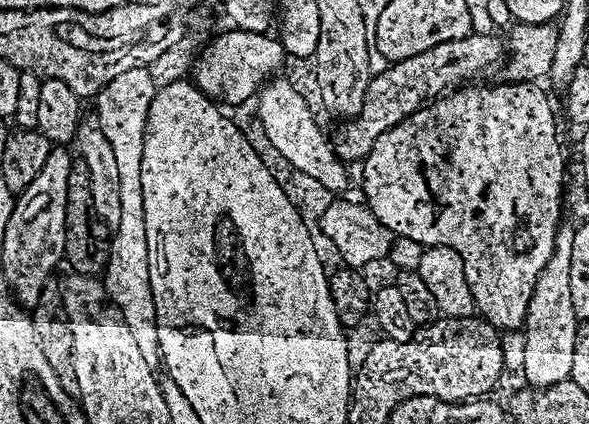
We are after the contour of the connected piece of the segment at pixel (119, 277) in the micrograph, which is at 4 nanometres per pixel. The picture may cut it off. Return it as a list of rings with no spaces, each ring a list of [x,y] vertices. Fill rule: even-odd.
[[[144,67],[133,71],[124,71],[117,75],[98,93],[97,116],[101,123],[101,131],[105,131],[105,139],[113,146],[113,155],[117,158],[117,168],[121,175],[121,223],[113,231],[111,242],[111,258],[101,280],[107,287],[111,302],[121,311],[125,323],[129,323],[129,332],[137,347],[141,347],[141,355],[145,355],[145,363],[152,367],[160,364],[159,340],[157,339],[157,323],[153,307],[153,287],[149,283],[149,243],[145,239],[145,203],[141,195],[141,155],[145,147],[145,127],[149,115],[149,103],[155,98],[157,81],[151,78],[152,70]]]

